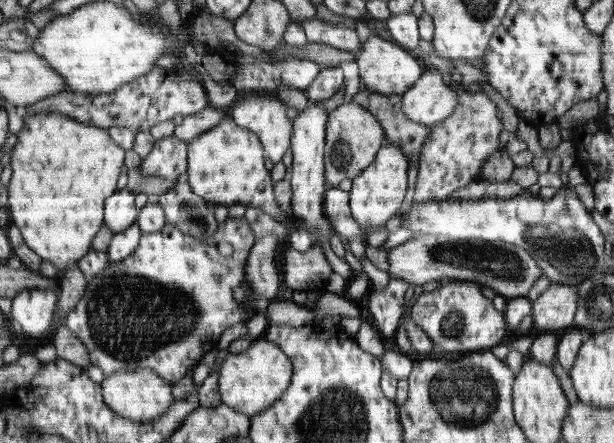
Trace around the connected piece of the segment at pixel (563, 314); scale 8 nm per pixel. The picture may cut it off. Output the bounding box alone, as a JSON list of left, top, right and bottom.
[531,287,578,330]

